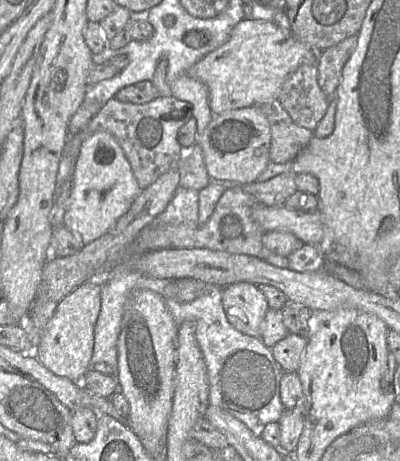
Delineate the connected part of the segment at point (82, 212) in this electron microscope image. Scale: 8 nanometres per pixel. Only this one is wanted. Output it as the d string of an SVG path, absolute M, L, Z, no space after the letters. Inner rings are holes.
M106 131L96 132L80 147L63 223L87 245L107 233L130 209L141 191L130 163L114 136Z

